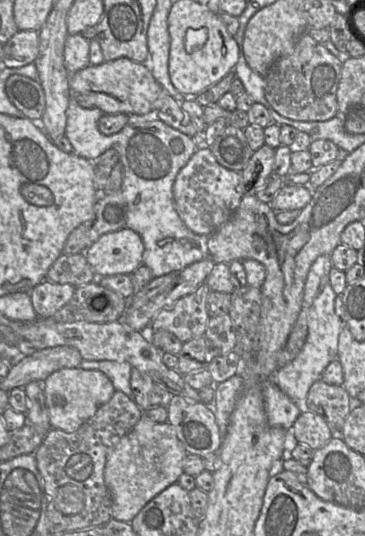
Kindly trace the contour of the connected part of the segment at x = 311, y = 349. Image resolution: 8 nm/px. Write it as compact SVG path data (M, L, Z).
M330 255L319 256L311 265L305 281L302 304L307 314L308 334L306 341L296 358L278 369L272 376L272 380L281 391L297 403L304 402L310 387L320 379L326 367L337 359L341 322L334 308L337 294L332 289L329 279L332 267Z

